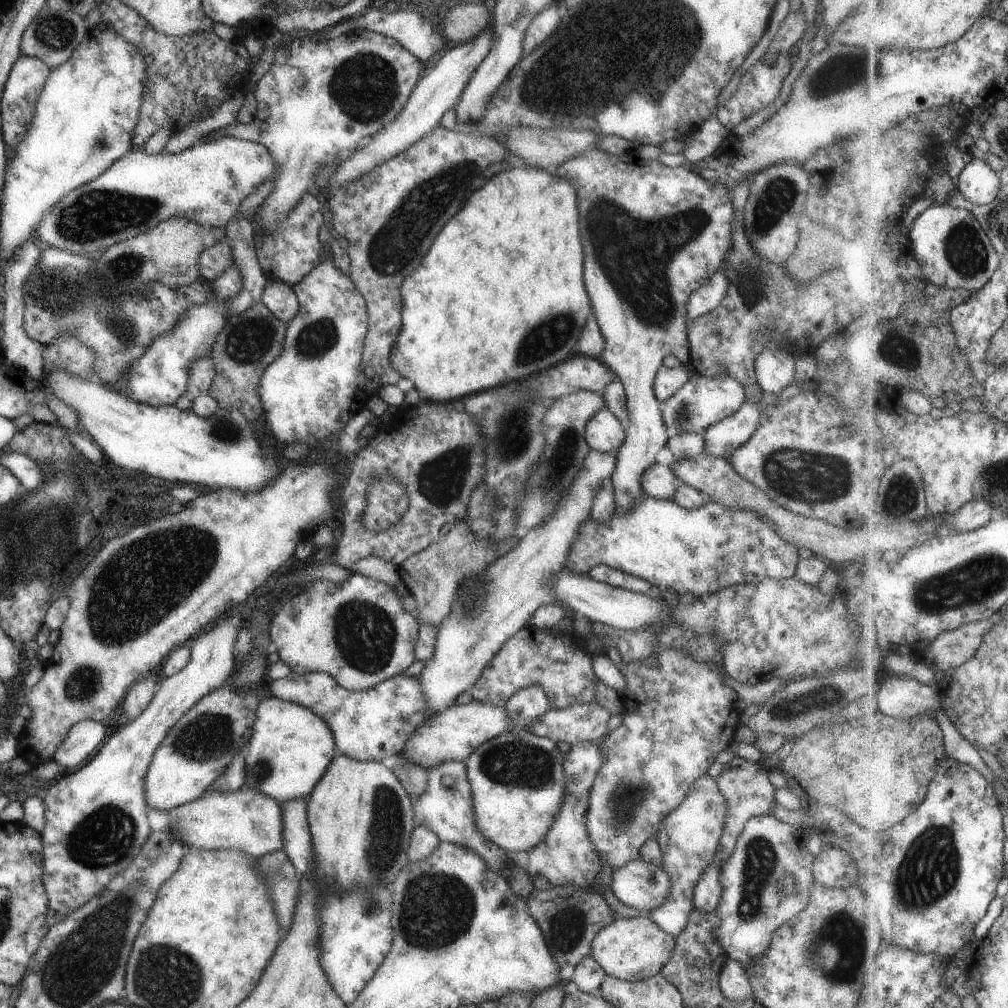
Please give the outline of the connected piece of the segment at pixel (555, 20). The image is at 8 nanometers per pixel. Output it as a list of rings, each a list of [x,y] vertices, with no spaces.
[[[550,3],[533,16],[529,26],[525,28],[525,37],[522,41],[522,56],[529,54],[535,46],[545,42],[545,38],[557,28],[560,20],[557,10],[558,8]]]

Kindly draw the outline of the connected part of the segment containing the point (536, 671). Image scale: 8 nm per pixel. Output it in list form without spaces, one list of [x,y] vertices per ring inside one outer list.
[[[529,624],[517,630],[495,652],[487,665],[468,689],[472,699],[478,702],[495,704],[504,708],[505,702],[525,686],[541,686],[550,708],[565,708],[571,702],[591,702],[594,700],[597,678],[592,672],[590,654],[575,648],[579,639],[577,633],[553,634],[551,631],[535,630]]]

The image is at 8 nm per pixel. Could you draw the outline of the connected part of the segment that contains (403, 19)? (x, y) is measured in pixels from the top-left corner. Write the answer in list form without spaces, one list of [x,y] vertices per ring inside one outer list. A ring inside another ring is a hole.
[[[382,8],[381,10],[365,9],[358,15],[352,17],[352,19],[338,23],[333,28],[327,28],[323,40],[331,40],[337,38],[345,32],[349,32],[355,29],[367,30],[378,35],[387,36],[393,38],[404,50],[407,50],[412,56],[415,56],[421,64],[428,67],[434,59],[438,56],[441,49],[442,42],[440,32],[433,28],[433,24],[427,19],[424,20],[419,14],[415,12],[395,11],[389,12]]]

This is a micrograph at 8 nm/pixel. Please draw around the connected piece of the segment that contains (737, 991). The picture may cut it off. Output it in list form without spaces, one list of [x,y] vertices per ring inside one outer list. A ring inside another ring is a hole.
[[[727,959],[723,968],[717,973],[719,975],[717,978],[719,990],[727,1000],[745,1002],[747,998],[752,998],[745,968],[741,967],[739,962]]]

